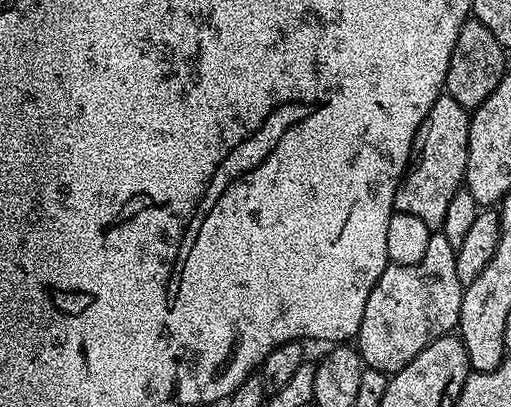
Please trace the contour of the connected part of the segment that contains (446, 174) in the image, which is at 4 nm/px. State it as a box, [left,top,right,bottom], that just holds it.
[394,94,470,230]

